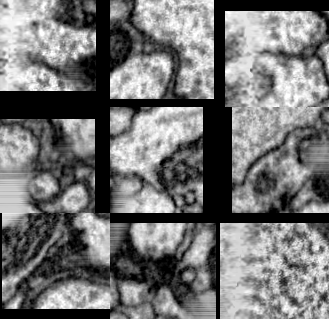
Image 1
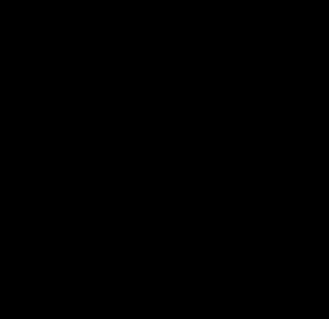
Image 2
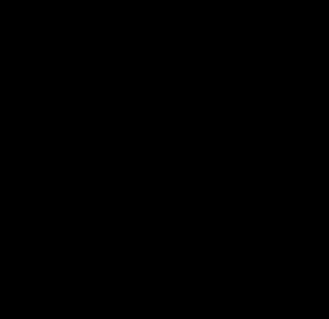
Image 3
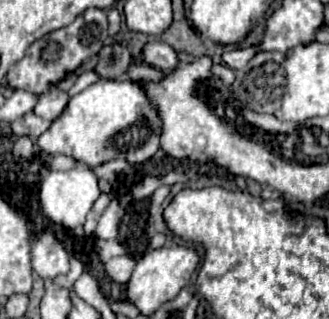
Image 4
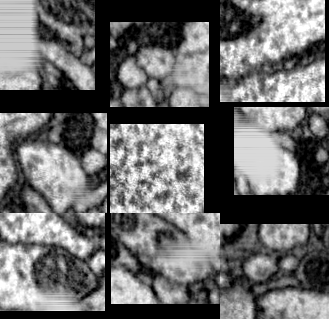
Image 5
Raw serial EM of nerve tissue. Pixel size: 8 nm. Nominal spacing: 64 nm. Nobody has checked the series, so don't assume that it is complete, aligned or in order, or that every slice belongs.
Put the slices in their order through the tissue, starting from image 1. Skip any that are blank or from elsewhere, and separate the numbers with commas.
1, 5, 4

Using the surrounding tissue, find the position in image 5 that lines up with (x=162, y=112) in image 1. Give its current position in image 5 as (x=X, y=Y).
(x=133, y=284)

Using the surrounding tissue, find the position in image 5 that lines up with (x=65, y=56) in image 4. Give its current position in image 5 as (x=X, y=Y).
(x=149, y=245)

